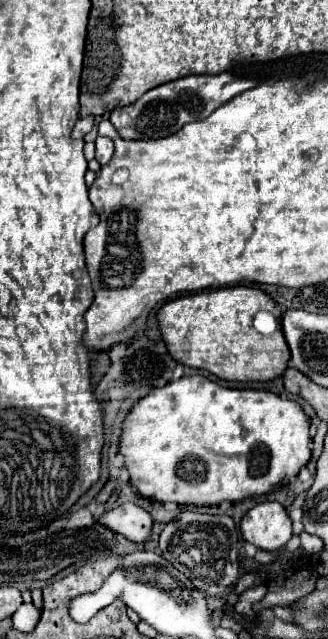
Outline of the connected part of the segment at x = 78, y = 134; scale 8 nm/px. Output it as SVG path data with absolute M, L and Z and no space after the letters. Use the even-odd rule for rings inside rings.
M82 117L82 119L78 119L78 123L72 129L72 137L74 139L82 139L86 133L90 133L92 125L94 125L94 117Z

